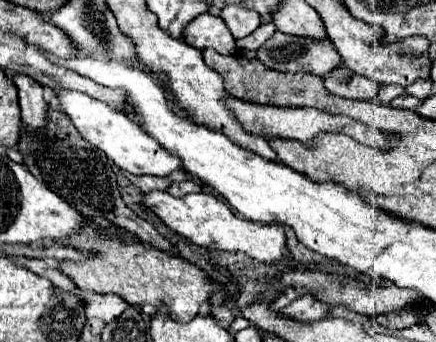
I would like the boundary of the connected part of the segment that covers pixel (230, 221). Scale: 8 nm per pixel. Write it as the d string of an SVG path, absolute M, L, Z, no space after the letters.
M153 191L143 195L143 205L147 205L169 229L177 231L199 247L217 251L241 251L263 263L275 263L283 257L285 231L281 225L261 225L239 217L211 193L191 193L177 199L167 191Z

